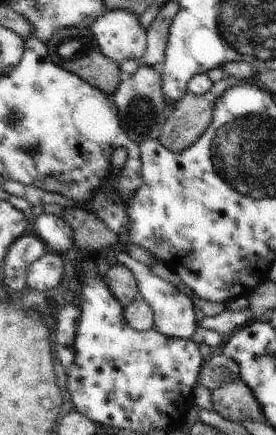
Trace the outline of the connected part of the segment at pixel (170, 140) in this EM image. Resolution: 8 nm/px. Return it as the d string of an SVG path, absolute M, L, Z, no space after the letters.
M213 92L205 95L185 93L163 127L158 139L161 145L173 153L189 149L211 125L215 100Z

